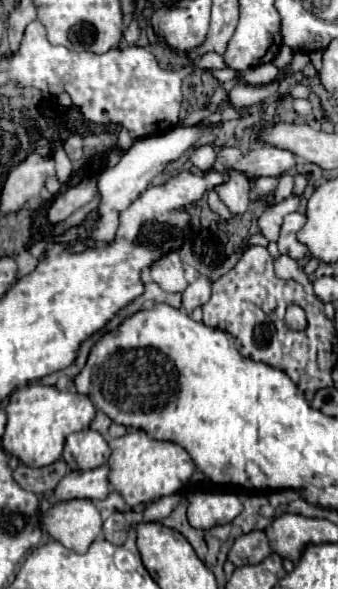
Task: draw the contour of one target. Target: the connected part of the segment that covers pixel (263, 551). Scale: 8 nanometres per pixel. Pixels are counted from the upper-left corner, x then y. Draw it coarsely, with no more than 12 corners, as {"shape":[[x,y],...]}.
{"shape":[[265,532],[235,540],[229,560],[235,566],[259,564],[269,554]]}

